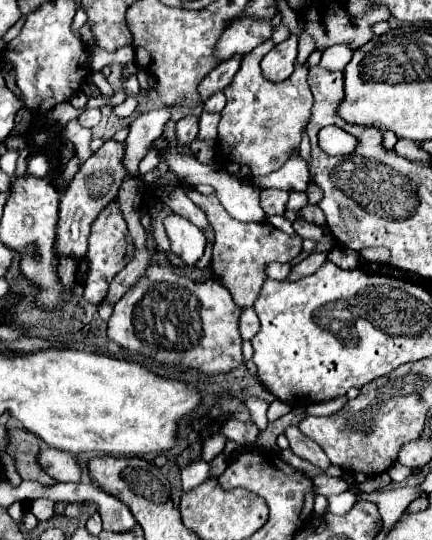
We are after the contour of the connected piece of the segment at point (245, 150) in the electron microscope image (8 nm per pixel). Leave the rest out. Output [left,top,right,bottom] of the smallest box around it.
[218,33,314,179]

